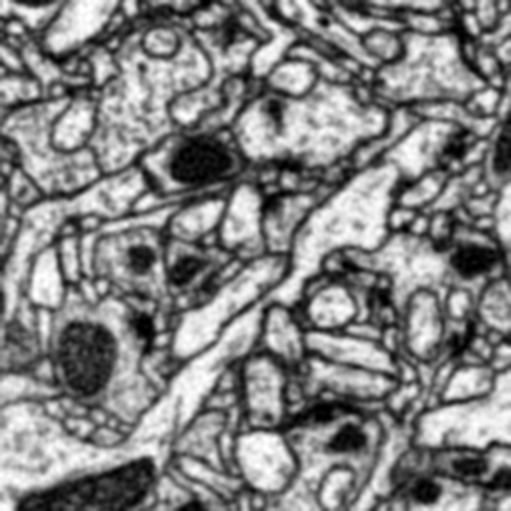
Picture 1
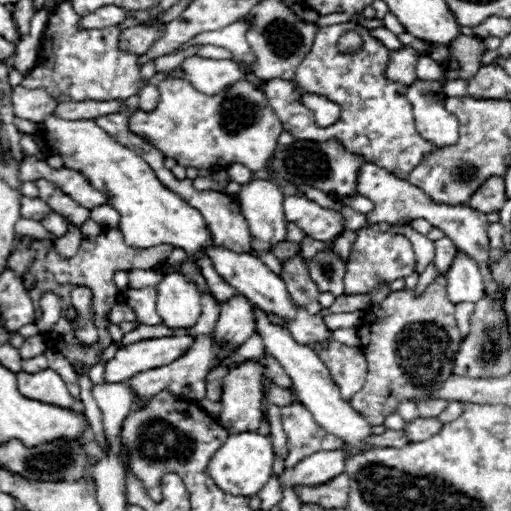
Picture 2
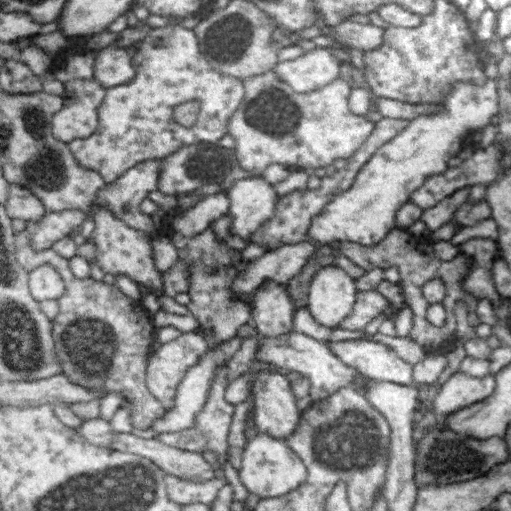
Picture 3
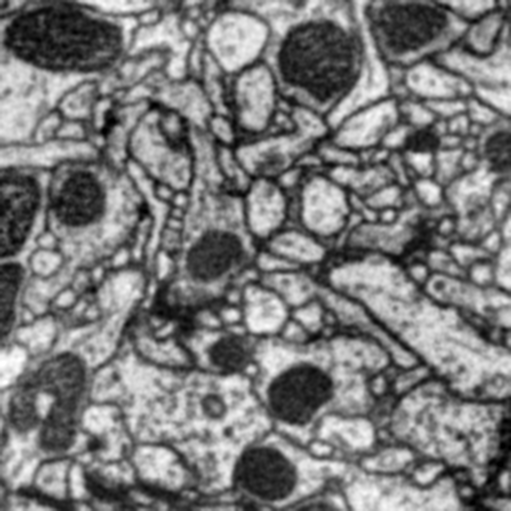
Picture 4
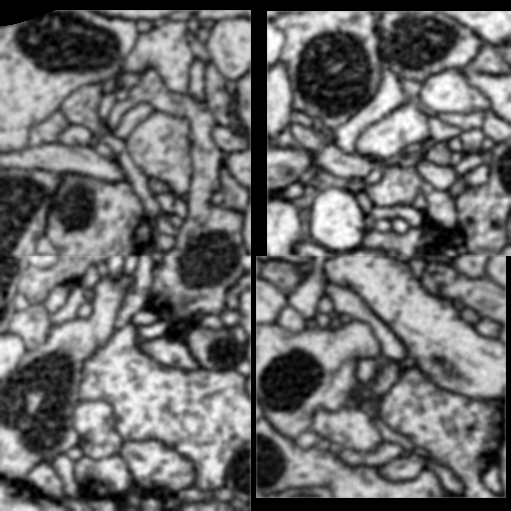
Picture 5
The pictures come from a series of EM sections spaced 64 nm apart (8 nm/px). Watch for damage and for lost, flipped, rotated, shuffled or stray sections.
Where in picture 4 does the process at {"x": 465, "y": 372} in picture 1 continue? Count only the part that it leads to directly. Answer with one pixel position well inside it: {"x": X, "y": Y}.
{"x": 424, "y": 78}

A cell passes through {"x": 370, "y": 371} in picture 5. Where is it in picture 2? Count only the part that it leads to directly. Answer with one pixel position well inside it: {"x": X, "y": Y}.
{"x": 150, "y": 97}

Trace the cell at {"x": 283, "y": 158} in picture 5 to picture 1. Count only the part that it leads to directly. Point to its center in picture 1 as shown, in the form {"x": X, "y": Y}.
{"x": 343, "y": 380}

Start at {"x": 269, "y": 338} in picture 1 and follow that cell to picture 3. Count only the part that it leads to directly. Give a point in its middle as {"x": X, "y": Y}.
{"x": 273, "y": 315}

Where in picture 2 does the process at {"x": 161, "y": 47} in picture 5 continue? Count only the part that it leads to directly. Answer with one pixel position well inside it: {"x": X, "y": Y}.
{"x": 334, "y": 495}

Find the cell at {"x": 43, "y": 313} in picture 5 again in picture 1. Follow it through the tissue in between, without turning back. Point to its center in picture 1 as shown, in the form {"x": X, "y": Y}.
{"x": 19, "y": 188}

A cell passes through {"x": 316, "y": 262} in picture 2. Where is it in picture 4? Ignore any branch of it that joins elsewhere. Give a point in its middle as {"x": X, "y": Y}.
{"x": 170, "y": 239}

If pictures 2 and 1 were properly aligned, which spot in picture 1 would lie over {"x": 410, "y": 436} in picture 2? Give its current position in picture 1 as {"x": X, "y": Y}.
{"x": 100, "y": 436}

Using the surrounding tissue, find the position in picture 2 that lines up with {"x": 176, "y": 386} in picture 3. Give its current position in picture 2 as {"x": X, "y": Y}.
{"x": 334, "y": 386}

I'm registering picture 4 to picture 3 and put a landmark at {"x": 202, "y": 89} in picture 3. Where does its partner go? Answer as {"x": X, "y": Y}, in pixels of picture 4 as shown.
{"x": 232, "y": 428}

